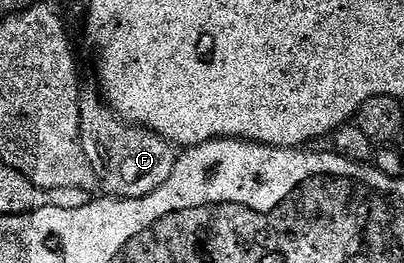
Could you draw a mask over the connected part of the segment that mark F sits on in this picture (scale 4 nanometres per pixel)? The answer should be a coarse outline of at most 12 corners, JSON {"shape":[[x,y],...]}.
{"shape":[[80,94],[80,133],[98,187],[139,199],[172,177],[172,144]]}

